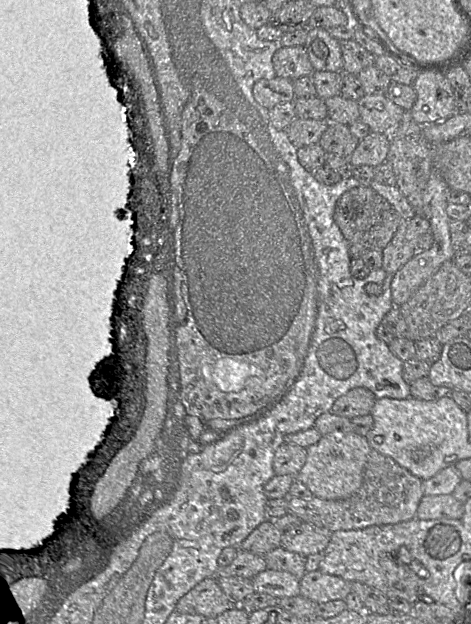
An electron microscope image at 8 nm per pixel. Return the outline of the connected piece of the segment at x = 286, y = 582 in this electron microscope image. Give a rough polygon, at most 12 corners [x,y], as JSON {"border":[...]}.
{"border":[[266,569],[252,580],[256,593],[300,595],[300,579]]}

